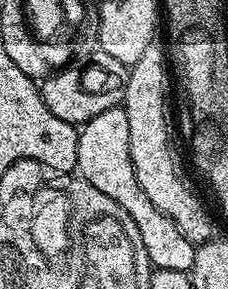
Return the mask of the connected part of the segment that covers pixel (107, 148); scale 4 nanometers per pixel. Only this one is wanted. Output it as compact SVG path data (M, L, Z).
M125 107L104 110L104 114L96 114L96 118L81 125L76 172L81 179L96 186L100 194L108 194L108 198L112 198L112 202L121 206L132 222L136 222L136 230L140 230L140 238L144 238L144 250L148 250L148 258L155 269L189 273L194 265L196 245L188 242L188 238L176 230L176 222L172 222L172 218L160 214L160 210L148 202L148 194L144 194L144 190L140 190L140 182L136 182L136 170L128 150L128 114Z

